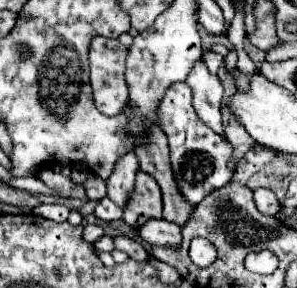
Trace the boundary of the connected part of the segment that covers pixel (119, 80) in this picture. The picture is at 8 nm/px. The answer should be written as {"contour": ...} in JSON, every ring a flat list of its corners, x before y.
{"contour":[[94,37,90,41,90,85,94,89,94,103,104,115,118,115,128,101,128,87,124,81,124,59,128,49,118,39]]}

